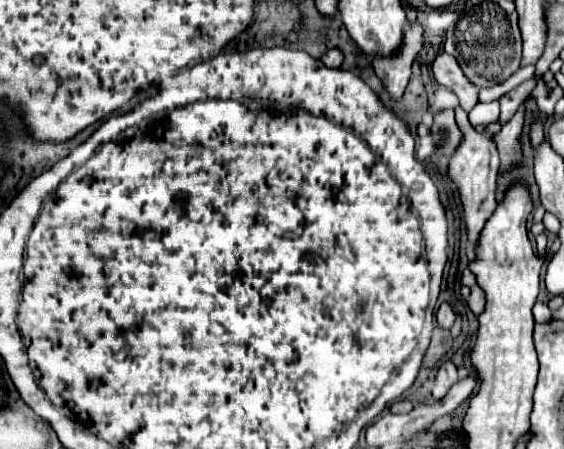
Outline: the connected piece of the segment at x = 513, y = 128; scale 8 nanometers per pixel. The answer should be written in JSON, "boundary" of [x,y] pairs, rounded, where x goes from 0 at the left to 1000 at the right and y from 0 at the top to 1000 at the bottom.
{"boundary":[[[922,236],[918,249],[911,254],[911,263],[904,263],[890,290],[876,303],[879,321],[883,321],[883,339],[887,339],[887,383],[915,370],[918,352],[922,352],[922,298],[926,298],[926,276],[929,276],[929,241]]]}

